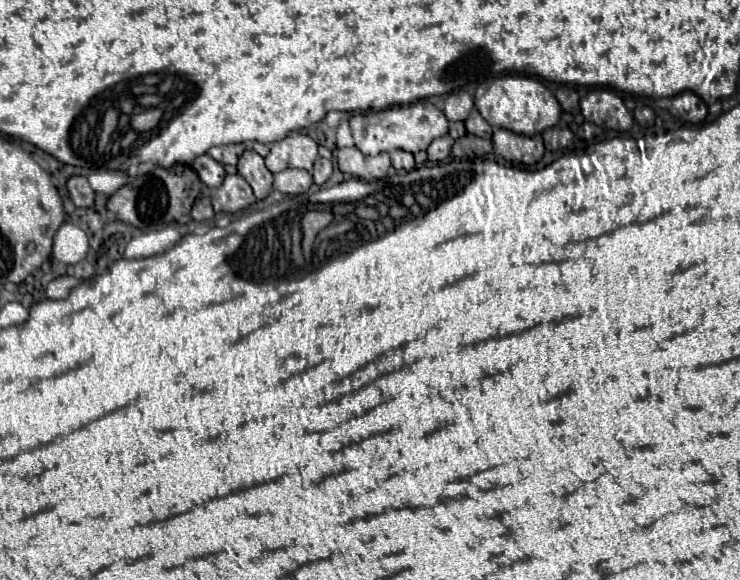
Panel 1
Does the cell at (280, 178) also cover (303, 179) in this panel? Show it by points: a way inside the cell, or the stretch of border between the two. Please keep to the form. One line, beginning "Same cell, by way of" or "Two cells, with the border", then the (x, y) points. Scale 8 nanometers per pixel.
Same cell, by way of (291, 175)

